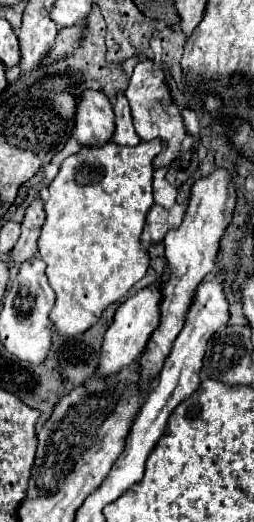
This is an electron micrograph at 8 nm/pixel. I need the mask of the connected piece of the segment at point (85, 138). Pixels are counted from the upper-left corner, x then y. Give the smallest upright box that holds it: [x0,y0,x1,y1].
[73,89,115,147]

